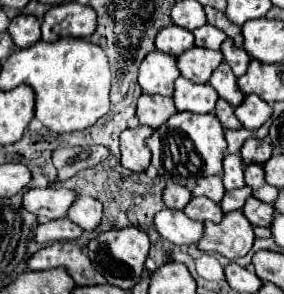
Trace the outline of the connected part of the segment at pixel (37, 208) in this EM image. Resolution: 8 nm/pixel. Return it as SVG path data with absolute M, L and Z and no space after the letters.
M31 188L23 194L21 206L35 214L37 218L63 218L69 210L69 204L75 200L75 192L67 188Z

